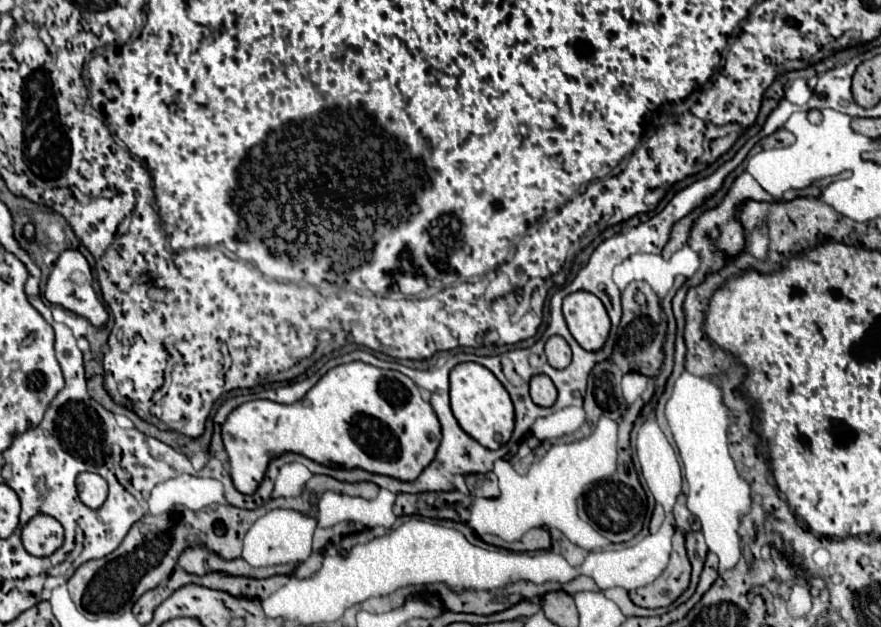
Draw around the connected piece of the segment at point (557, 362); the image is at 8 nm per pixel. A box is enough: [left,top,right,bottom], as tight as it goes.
[545,337,571,369]

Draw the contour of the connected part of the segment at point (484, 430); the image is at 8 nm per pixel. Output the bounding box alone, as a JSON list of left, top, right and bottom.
[451,363,515,451]

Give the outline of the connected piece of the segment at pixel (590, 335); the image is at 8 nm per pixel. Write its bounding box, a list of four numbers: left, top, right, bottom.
[563,291,611,353]

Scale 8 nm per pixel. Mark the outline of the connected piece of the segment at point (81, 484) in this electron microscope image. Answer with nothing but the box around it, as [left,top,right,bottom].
[77,473,107,509]

